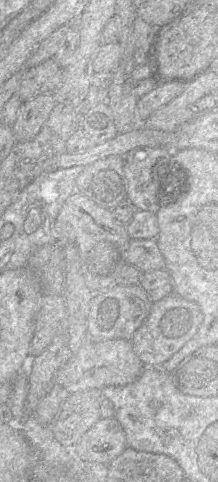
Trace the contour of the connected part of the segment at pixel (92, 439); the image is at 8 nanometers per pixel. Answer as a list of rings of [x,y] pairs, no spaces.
[[[111,417],[100,419],[76,444],[73,454],[84,462],[108,465],[127,448],[121,424]]]

